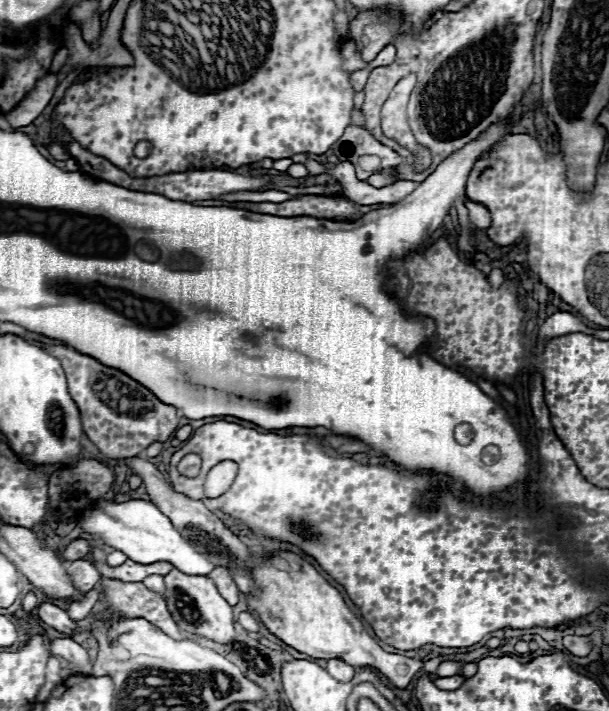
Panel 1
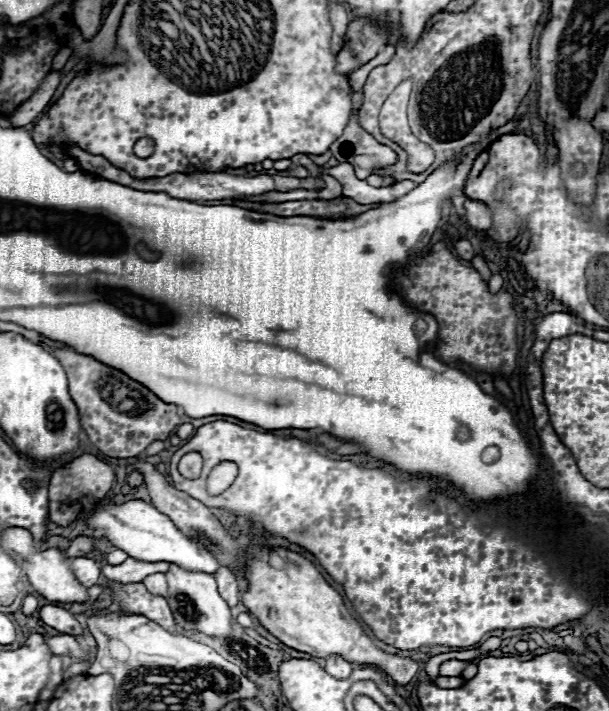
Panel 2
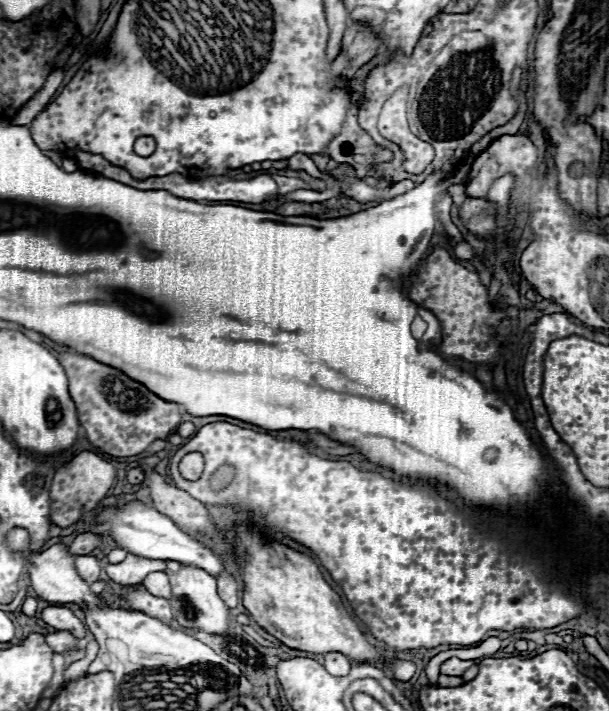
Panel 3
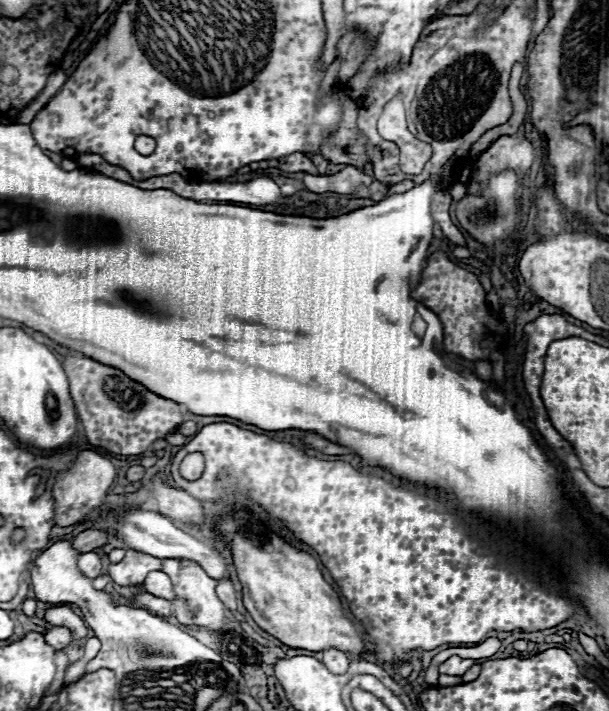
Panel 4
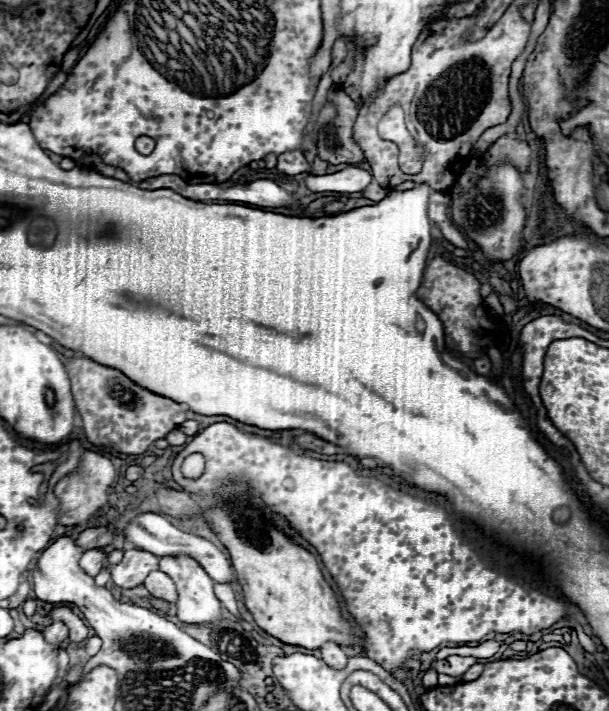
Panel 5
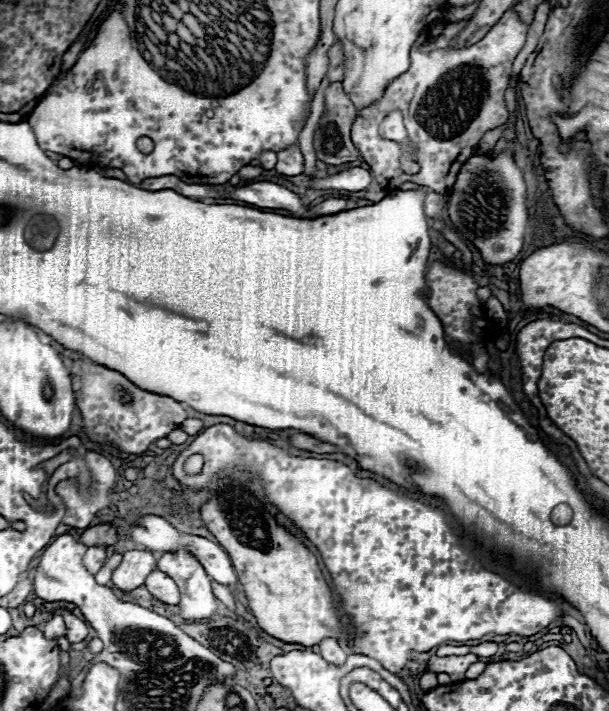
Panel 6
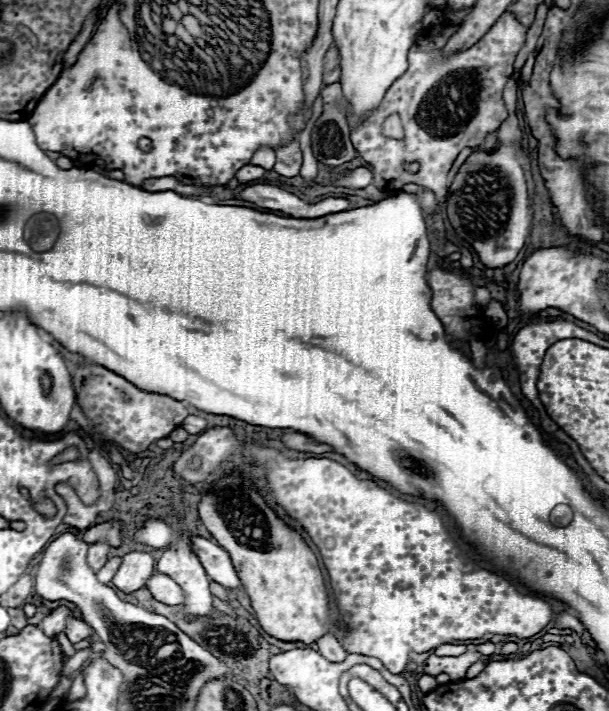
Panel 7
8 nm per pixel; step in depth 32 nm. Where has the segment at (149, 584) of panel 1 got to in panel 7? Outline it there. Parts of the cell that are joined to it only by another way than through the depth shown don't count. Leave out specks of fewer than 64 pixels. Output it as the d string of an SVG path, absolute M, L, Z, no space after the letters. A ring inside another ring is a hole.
M154 574L150 580L148 580L148 586L146 586L152 596L162 602L162 604L168 604L168 606L178 606L178 604L184 604L184 594L180 590L180 586L164 576L164 574Z

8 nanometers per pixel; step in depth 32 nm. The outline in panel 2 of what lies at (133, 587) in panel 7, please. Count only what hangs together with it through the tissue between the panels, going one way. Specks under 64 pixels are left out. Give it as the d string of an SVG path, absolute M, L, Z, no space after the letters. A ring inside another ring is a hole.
M130 556L118 566L110 566L110 564L102 566L102 574L108 580L120 582L120 584L136 584L136 582L142 582L148 574L166 572L166 570L168 570L166 562L143 562Z

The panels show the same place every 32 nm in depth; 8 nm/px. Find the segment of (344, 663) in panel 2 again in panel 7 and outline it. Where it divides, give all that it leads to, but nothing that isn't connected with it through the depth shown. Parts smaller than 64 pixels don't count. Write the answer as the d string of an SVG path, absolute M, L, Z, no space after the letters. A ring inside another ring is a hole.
M324 634L316 644L318 644L318 652L332 662L342 662L346 658L346 650L342 648L342 644L334 634Z

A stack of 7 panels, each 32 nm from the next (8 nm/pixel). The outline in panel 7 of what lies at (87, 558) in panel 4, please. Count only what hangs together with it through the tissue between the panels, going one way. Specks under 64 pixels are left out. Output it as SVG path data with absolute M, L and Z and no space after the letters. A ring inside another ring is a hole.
M104 540L90 546L90 550L88 550L88 564L92 566L92 570L100 570L106 564L110 548L112 546L108 542L104 542Z

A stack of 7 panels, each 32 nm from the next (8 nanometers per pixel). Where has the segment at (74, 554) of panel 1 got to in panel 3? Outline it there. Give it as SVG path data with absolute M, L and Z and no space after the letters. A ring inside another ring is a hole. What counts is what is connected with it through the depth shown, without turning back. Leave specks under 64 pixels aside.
M84 532L84 534L78 534L74 538L74 542L70 544L70 550L72 554L80 556L80 554L90 554L94 548L98 548L102 544L104 536L100 534L94 534L94 532Z

